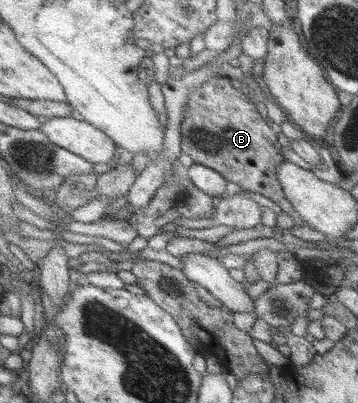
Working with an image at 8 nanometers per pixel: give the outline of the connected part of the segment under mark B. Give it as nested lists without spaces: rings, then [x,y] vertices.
[[[214,74],[191,89],[181,112],[181,153],[186,153],[193,164],[216,171],[227,183],[236,185],[242,193],[254,193],[270,199],[292,218],[294,227],[304,226],[296,211],[284,199],[280,183],[276,179],[276,168],[285,161],[282,157],[283,148],[254,104],[240,89],[232,87],[227,76]]]

